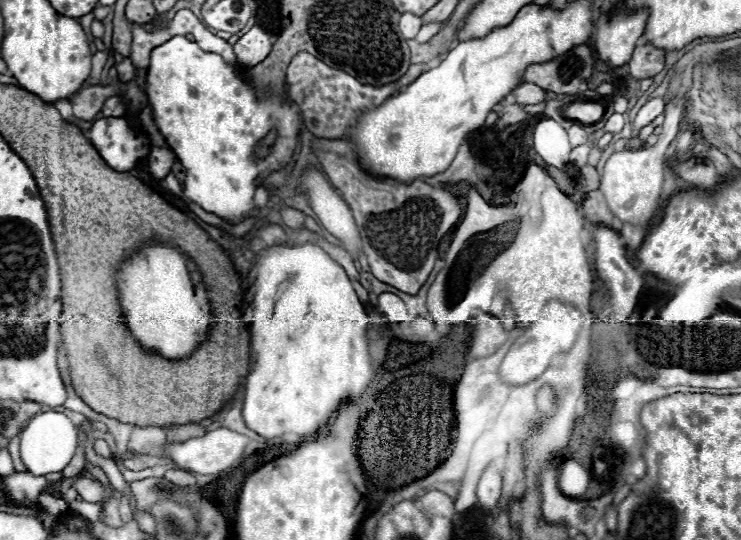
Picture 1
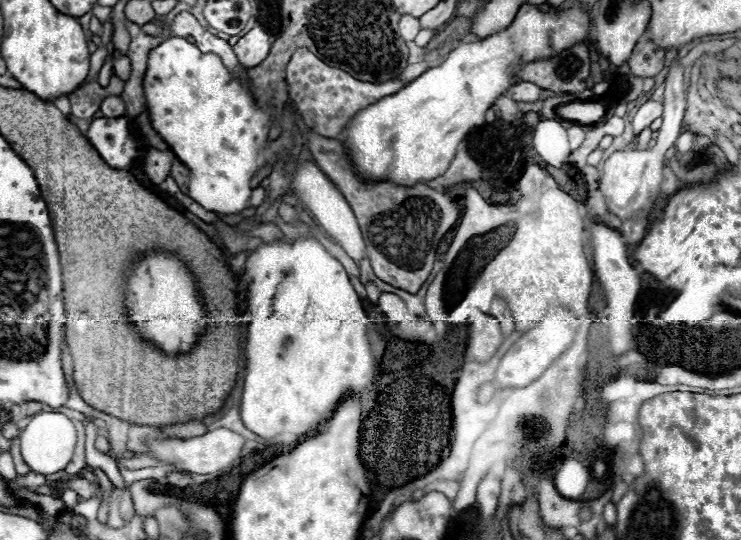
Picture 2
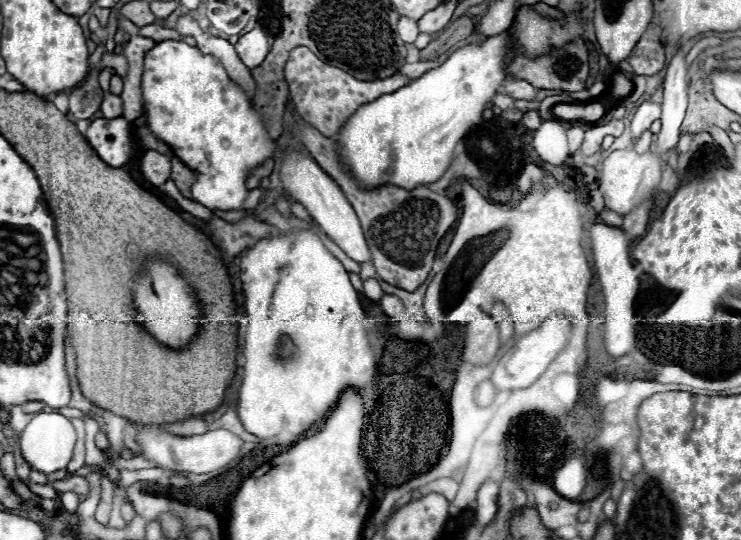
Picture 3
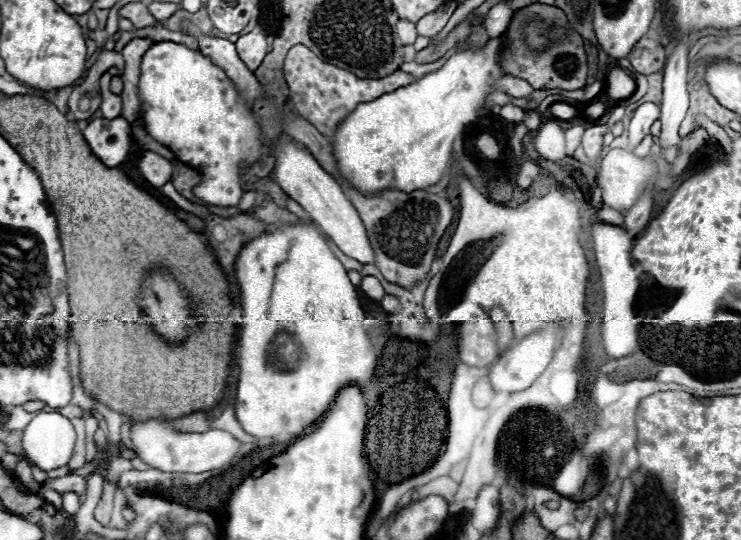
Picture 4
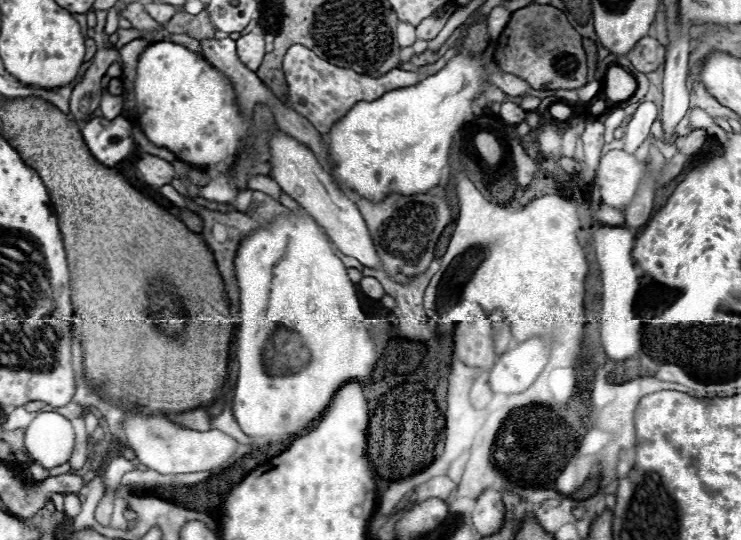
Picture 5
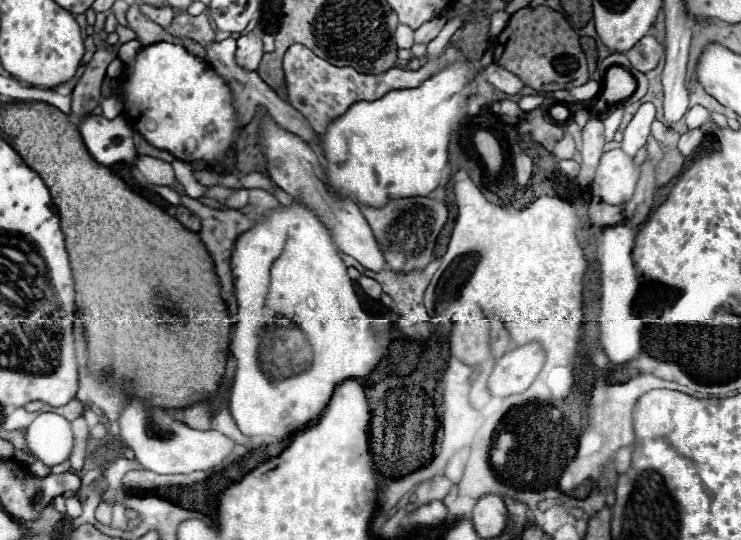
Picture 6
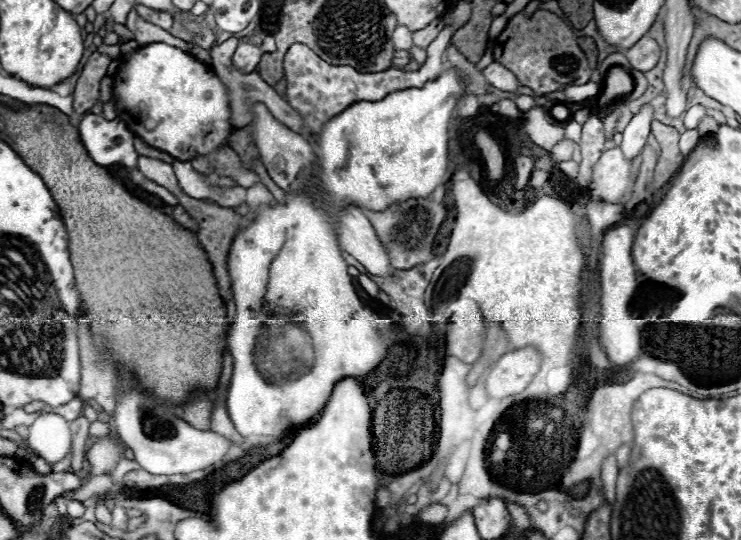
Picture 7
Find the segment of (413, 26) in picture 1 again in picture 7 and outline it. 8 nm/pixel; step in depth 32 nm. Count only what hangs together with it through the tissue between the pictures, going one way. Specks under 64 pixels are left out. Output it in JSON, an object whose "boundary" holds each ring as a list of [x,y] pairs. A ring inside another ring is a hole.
{"boundary":[[[398,26],[392,34],[392,42],[396,50],[410,50],[412,48],[412,32],[404,26]]]}

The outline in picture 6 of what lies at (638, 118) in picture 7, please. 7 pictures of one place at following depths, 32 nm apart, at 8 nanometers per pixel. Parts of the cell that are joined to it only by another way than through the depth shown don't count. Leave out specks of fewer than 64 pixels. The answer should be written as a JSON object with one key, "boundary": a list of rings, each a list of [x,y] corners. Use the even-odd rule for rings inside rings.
{"boundary":[[[644,102],[638,112],[634,114],[632,122],[624,130],[624,140],[622,140],[622,150],[628,156],[636,156],[636,152],[646,144],[650,136],[650,124],[654,122],[656,108],[652,102]]]}

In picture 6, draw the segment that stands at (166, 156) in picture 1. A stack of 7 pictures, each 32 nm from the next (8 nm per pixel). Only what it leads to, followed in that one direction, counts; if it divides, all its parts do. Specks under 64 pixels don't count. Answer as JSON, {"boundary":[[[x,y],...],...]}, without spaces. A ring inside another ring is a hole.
{"boundary":[[[138,156],[136,168],[144,174],[144,178],[150,184],[168,186],[168,188],[176,190],[176,178],[174,178],[172,164],[168,164],[164,160],[158,160],[158,158],[152,158],[152,156]]]}

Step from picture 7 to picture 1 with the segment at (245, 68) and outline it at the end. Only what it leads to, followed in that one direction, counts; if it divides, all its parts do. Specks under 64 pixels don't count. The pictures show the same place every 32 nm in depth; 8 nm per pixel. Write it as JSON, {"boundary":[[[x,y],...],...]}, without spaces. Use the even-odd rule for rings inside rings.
{"boundary":[[[254,26],[250,32],[246,32],[234,44],[234,52],[238,56],[238,62],[246,68],[260,64],[270,54],[270,48],[272,48],[272,40],[260,26]]]}

